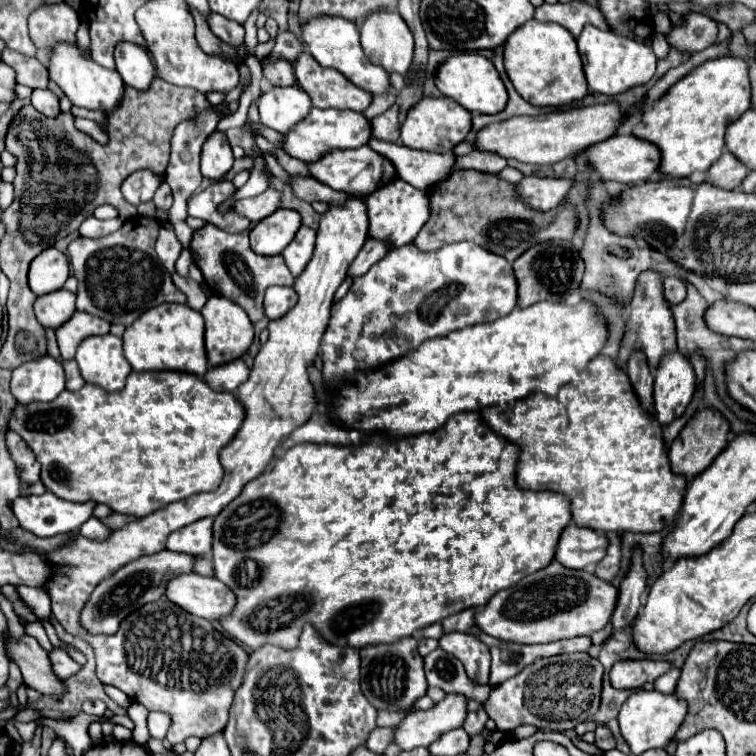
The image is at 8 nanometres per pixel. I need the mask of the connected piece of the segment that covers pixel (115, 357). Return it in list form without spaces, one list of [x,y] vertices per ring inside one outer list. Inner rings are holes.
[[[112,333],[88,337],[76,351],[76,363],[86,383],[98,385],[104,391],[120,391],[132,371],[122,353],[122,339]]]

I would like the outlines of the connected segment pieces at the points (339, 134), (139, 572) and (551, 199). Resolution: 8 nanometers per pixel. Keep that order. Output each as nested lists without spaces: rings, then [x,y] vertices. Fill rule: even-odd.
[[[312,109],[302,123],[298,123],[290,133],[284,135],[284,149],[288,155],[312,163],[314,159],[320,159],[320,155],[324,155],[326,151],[356,149],[368,145],[370,137],[372,137],[372,127],[362,113],[338,111],[338,109]]]
[[[160,551],[154,555],[140,557],[136,561],[126,563],[122,569],[118,569],[110,579],[104,579],[94,593],[90,595],[86,607],[82,609],[80,623],[90,631],[90,633],[116,633],[118,623],[130,615],[132,611],[140,609],[142,605],[160,599],[166,593],[166,583],[170,579],[176,579],[178,575],[192,573],[194,563],[198,557],[186,555],[186,553],[176,553],[176,551]]]
[[[530,175],[530,177],[524,177],[516,185],[516,189],[520,199],[524,199],[530,207],[538,211],[548,211],[564,201],[572,185],[574,185],[572,179],[542,179],[542,177]]]

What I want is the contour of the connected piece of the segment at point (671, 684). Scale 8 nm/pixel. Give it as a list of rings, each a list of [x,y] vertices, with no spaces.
[[[670,669],[668,673],[664,673],[662,677],[658,677],[654,681],[654,687],[662,693],[672,693],[676,689],[676,683],[680,679],[680,669]]]

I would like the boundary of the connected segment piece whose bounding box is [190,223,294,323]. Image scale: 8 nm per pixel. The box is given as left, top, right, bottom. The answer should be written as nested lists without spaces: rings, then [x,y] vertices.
[[[204,225],[202,229],[194,231],[194,247],[190,245],[194,263],[200,267],[206,285],[210,287],[212,293],[216,295],[224,295],[230,301],[238,303],[250,317],[252,323],[264,319],[264,291],[270,285],[292,285],[294,277],[290,273],[290,269],[286,267],[282,255],[274,255],[274,257],[262,257],[256,255],[250,247],[248,247],[248,235],[246,233],[238,233],[238,235],[230,235],[214,225]]]

